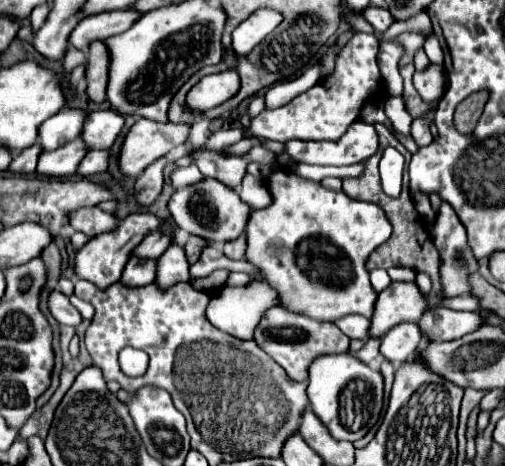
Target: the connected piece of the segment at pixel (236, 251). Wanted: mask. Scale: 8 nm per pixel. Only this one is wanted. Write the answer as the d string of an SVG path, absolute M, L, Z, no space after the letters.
M245 235L235 239L235 241L229 241L223 245L223 255L229 257L229 259L243 259L245 257Z

